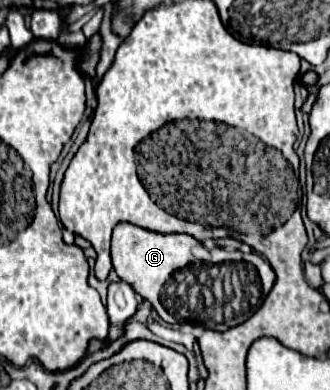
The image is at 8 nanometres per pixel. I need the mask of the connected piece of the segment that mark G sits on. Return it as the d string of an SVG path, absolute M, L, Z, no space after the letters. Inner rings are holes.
M118 223L112 233L112 265L122 281L126 281L138 295L148 299L154 309L160 313L162 319L172 319L172 313L162 305L160 293L166 281L182 267L196 263L196 257L192 253L192 247L198 243L190 235L162 235L154 233L142 227L136 227L132 223Z

